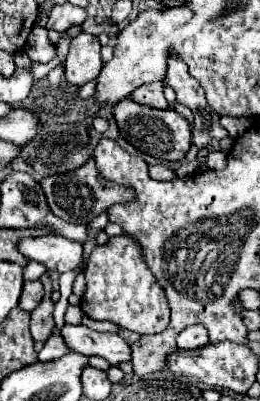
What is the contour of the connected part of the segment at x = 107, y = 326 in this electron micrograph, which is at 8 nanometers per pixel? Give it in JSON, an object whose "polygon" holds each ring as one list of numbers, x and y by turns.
{"polygon":[[83,317,81,323,87,325,87,327,91,327,91,329,97,329,97,331,111,331,111,333,117,333,117,331,121,329,121,327,113,325,111,321,93,321,93,319,89,319,89,317]]}

